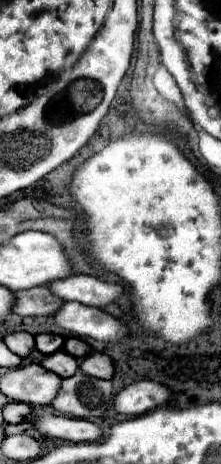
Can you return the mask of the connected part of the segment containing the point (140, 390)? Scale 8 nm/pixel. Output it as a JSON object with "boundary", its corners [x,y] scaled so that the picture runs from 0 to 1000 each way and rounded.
{"boundary":[[[633,819],[561,841],[543,841],[516,858],[516,879],[543,892],[597,892],[633,897],[652,888],[679,888],[733,871],[751,871],[778,858],[778,841],[742,828],[688,823],[688,819]]]}

